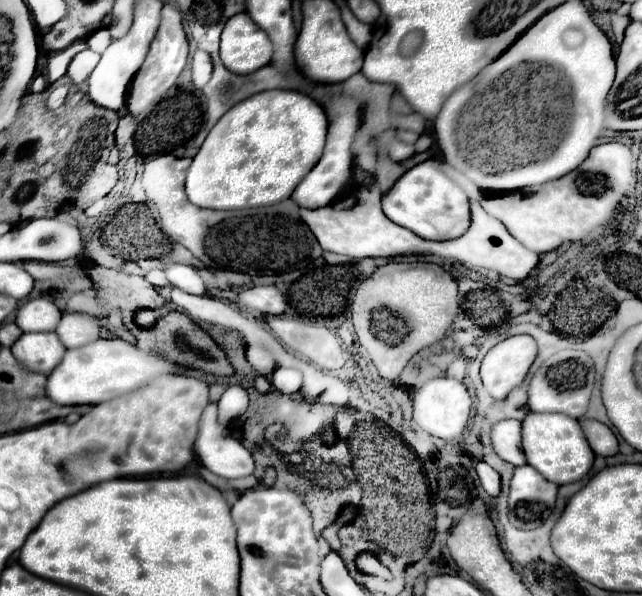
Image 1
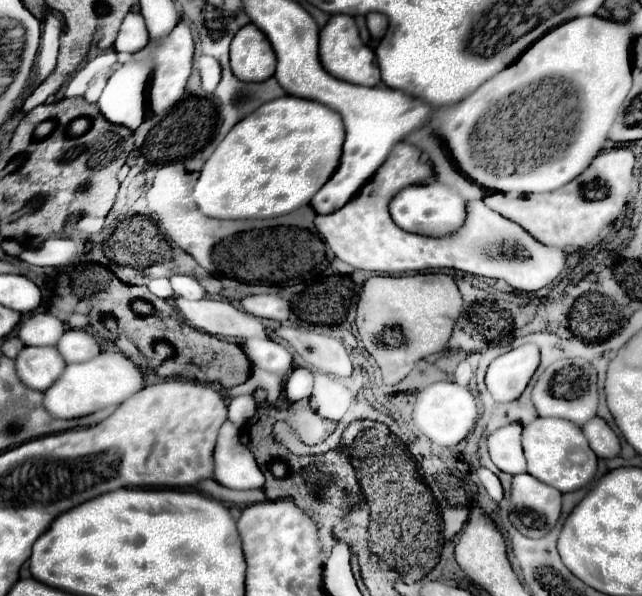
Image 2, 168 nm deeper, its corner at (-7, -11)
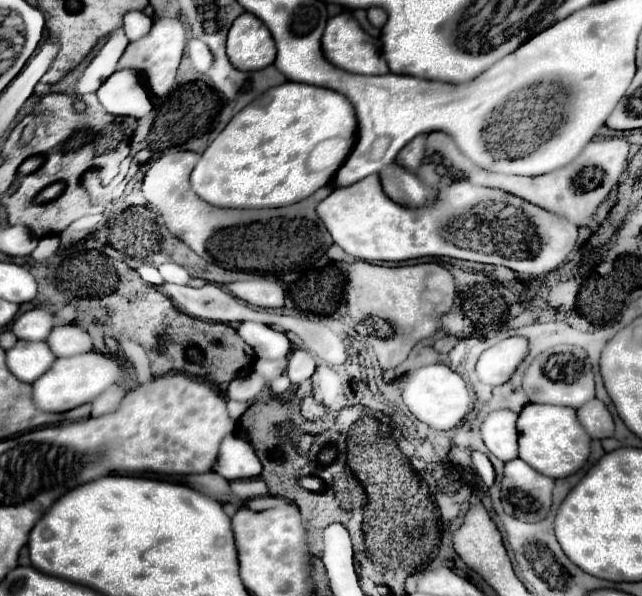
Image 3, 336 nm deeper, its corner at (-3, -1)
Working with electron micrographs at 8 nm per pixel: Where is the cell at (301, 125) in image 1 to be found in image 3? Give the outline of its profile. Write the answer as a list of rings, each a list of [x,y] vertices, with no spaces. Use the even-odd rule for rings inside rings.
[[[288,81],[268,89],[232,117],[194,167],[192,189],[216,207],[264,209],[298,203],[332,181],[336,171],[328,167],[312,171],[308,157],[318,143],[334,137],[346,139],[348,155],[356,141],[356,119],[350,101],[326,87]]]

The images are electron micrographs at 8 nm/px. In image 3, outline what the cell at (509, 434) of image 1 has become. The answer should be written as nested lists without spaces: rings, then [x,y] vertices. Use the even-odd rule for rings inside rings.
[[[508,409],[492,411],[482,423],[482,439],[490,453],[500,461],[510,461],[518,457],[518,433],[516,433],[518,415]]]

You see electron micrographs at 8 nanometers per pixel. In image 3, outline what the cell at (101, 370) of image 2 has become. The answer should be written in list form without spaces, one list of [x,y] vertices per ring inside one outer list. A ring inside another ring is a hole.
[[[90,351],[90,353],[82,353],[82,355],[74,355],[74,357],[56,359],[54,365],[42,377],[38,377],[38,381],[32,383],[32,399],[40,411],[64,413],[74,407],[94,401],[100,393],[104,393],[110,385],[114,385],[118,381],[120,381],[118,363],[102,353]]]

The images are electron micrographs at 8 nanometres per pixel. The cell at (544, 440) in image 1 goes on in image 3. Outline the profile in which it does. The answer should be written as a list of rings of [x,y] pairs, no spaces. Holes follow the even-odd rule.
[[[528,403],[518,419],[518,435],[520,459],[534,467],[538,473],[544,473],[552,479],[574,475],[586,465],[590,455],[590,437],[582,429],[576,417],[576,409],[570,407]]]

